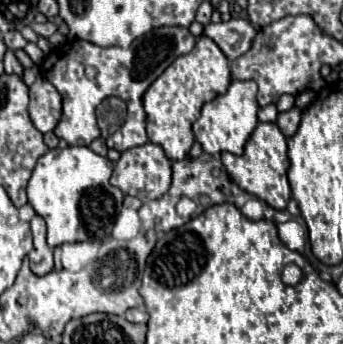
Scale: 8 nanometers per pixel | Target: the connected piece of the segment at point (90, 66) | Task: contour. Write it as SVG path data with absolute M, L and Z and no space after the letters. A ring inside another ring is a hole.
M163 26L137 38L129 48L119 48L119 46L101 48L85 40L69 40L63 46L53 48L51 54L45 56L43 76L57 88L57 92L63 98L63 114L53 130L55 136L63 138L71 146L73 144L89 146L95 138L101 136L95 120L97 104L101 104L101 100L109 96L117 96L127 102L129 112L127 112L127 122L107 138L107 146L125 152L133 146L147 144L149 140L145 132L145 112L141 102L143 92L155 82L155 78L159 78L165 72L165 68L175 58L187 54L195 46L195 42L197 38L189 32L189 28Z

